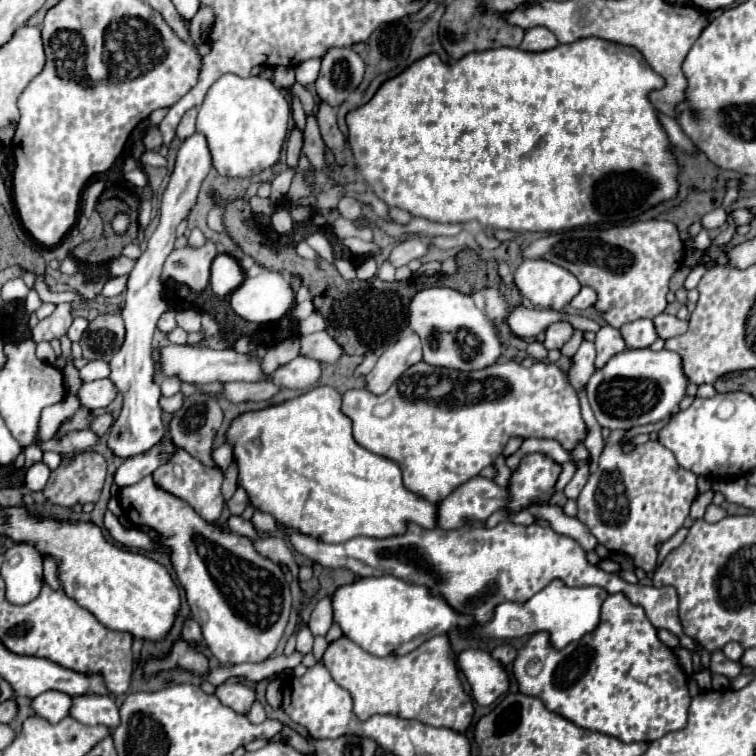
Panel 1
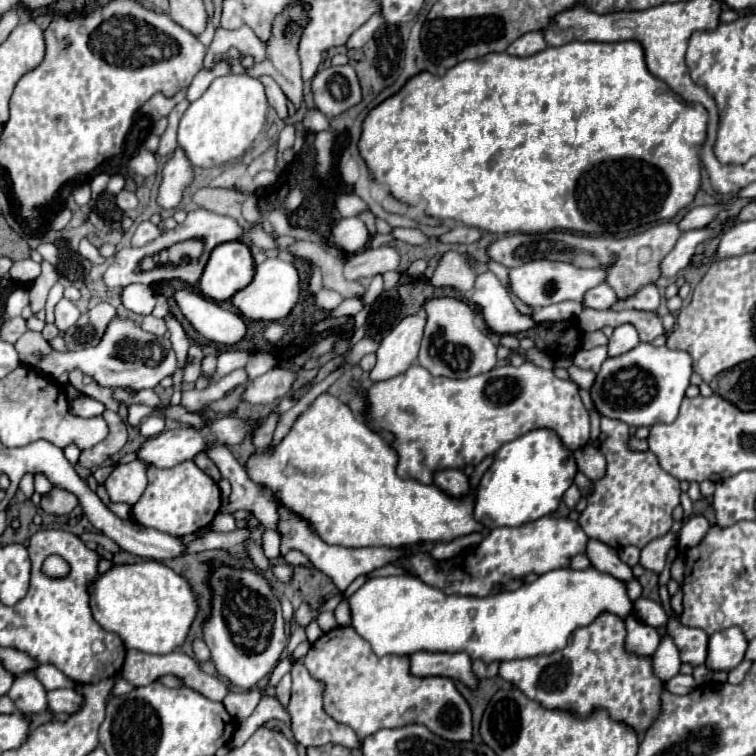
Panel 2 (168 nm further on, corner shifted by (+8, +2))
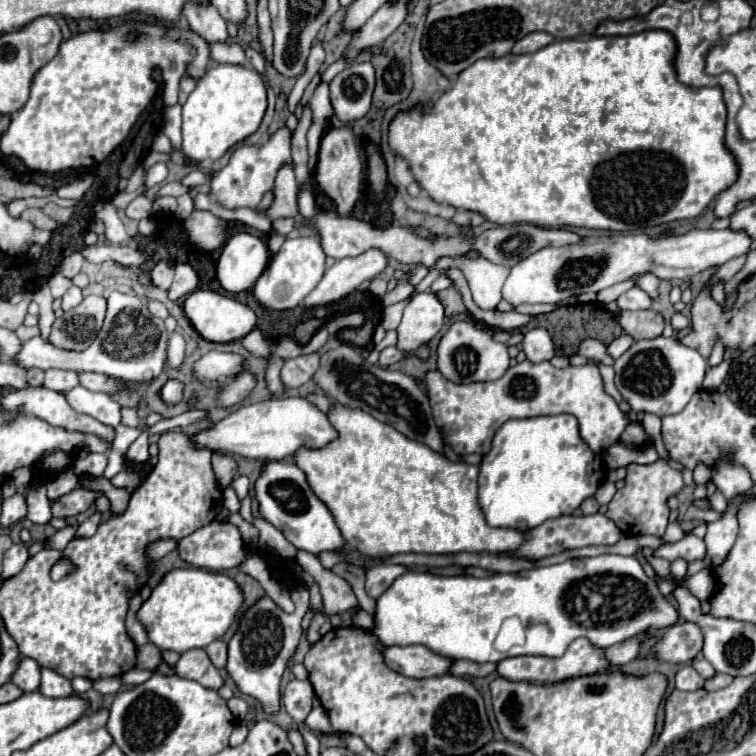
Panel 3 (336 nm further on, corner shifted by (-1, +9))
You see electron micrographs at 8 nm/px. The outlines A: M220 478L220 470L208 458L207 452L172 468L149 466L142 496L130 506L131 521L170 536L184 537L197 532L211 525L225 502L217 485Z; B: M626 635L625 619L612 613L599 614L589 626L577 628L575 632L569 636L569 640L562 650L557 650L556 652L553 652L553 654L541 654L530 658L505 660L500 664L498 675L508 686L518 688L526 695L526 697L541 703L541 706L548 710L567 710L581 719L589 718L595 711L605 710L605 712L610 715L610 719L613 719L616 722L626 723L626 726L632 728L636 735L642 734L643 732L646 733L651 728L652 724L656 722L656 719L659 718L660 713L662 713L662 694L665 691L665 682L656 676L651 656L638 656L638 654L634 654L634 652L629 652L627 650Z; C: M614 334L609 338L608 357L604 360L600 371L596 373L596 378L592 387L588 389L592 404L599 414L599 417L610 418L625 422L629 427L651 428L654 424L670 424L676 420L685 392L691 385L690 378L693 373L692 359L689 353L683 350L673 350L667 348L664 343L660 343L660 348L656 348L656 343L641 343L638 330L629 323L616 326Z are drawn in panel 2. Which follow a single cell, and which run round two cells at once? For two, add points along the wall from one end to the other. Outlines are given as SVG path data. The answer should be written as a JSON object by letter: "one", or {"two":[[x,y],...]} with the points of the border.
{"A":{"two":[[192,461],[204,471],[216,483]]},"B":"one","C":{"two":[[641,343],[638,343],[624,353],[608,357]]}}

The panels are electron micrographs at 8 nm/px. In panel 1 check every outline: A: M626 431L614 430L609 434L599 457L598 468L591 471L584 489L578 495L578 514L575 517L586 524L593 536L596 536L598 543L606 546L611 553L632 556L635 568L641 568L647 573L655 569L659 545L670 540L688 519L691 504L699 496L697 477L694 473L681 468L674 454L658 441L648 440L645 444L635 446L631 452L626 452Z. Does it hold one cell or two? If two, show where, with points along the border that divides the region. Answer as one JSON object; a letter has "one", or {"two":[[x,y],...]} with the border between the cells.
{"A":"one"}

